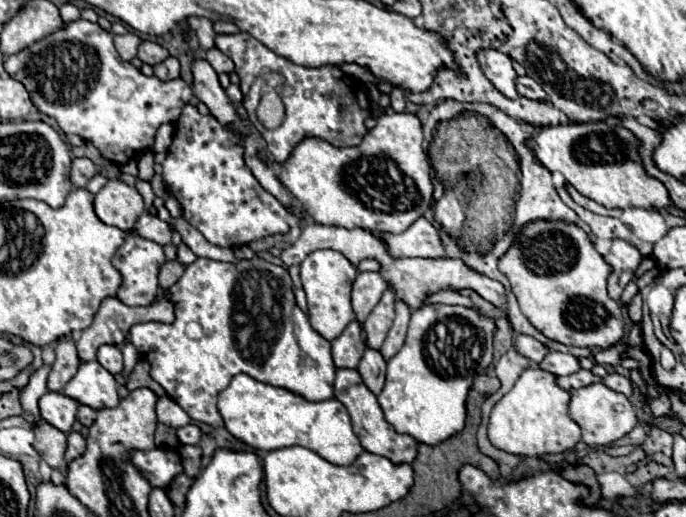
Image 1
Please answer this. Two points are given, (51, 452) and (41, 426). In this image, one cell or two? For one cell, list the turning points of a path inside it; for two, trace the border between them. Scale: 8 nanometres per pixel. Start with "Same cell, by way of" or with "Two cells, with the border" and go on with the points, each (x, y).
Same cell, by way of (53, 439)

